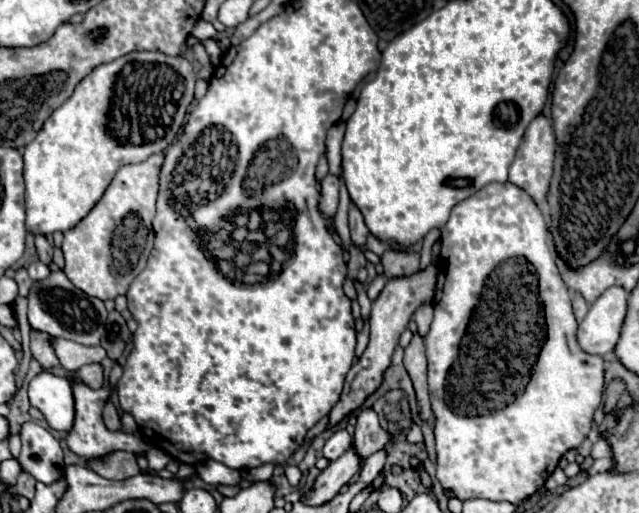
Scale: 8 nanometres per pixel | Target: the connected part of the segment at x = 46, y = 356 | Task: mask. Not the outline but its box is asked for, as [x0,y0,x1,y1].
[30,330,60,370]

